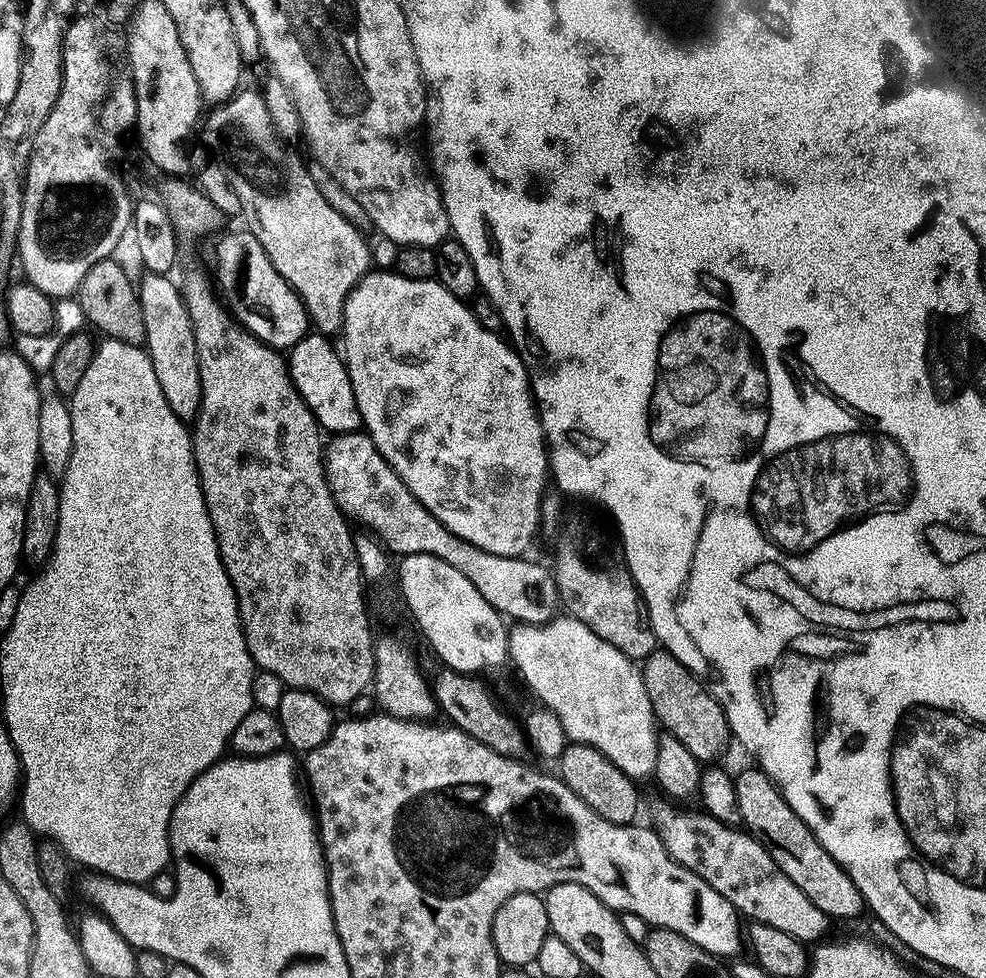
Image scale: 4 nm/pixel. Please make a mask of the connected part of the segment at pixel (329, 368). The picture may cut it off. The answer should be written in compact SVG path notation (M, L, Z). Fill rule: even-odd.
M306 335L294 345L287 357L288 372L298 394L329 437L354 436L364 427L362 410L358 410L358 398L354 398L354 386L350 382L343 355L338 351L337 345L335 348L332 343L333 341L326 336Z

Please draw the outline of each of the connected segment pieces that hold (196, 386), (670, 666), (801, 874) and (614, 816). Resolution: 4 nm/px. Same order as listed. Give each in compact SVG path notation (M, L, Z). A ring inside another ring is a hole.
M148 274L145 277L144 281L139 281L138 291L145 318L148 357L154 366L154 374L158 374L162 394L166 394L166 402L170 402L170 410L174 410L174 414L178 414L182 421L195 421L200 415L204 391L196 335L184 302L184 292L176 289L175 282L168 276Z
M657 650L649 660L643 661L642 671L657 725L667 735L678 738L678 742L682 742L682 746L686 746L701 765L715 765L719 761L716 759L726 755L728 747L734 744L734 737L723 706L716 701L705 681L663 650Z
M759 766L751 767L735 777L743 827L759 840L770 858L774 858L778 870L782 870L782 874L786 874L786 878L790 878L790 882L794 882L794 886L798 886L798 890L802 890L802 894L806 894L806 898L810 898L810 902L814 902L814 906L818 906L818 910L825 912L833 921L856 920L860 915L865 915L864 899L850 874L846 874L846 870L834 862L810 826L806 826L790 802L786 802L776 783Z
M569 743L560 755L558 761L559 779L563 780L565 786L574 790L590 810L594 810L606 822L611 824L635 825L640 816L640 792L637 781L631 780L606 754L594 750L585 744Z

